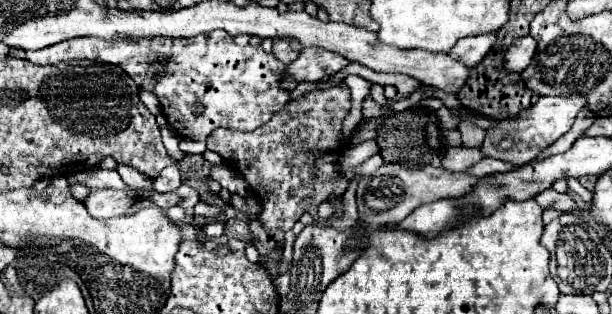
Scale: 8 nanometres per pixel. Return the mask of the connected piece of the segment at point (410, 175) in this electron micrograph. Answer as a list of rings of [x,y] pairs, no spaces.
[[[384,164],[372,176],[366,176],[358,182],[356,198],[358,198],[358,216],[360,222],[380,226],[380,224],[398,224],[404,220],[414,208],[426,202],[442,200],[442,198],[464,198],[482,178],[470,176],[468,172],[450,172],[442,166],[424,166],[416,170],[406,170],[398,164]]]

